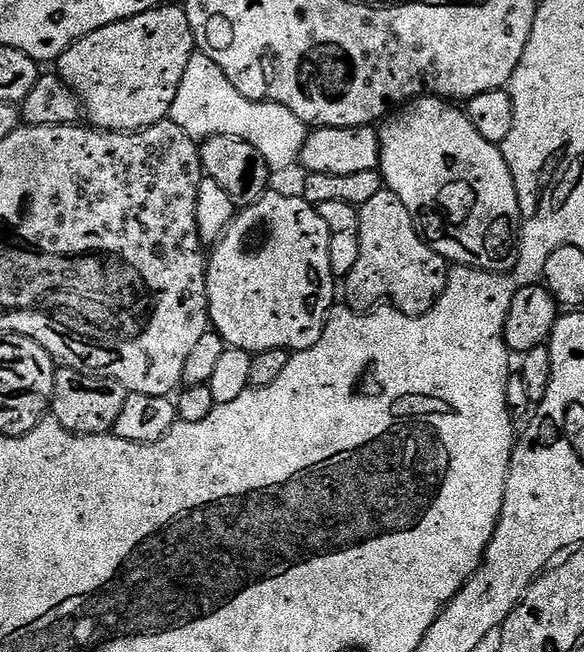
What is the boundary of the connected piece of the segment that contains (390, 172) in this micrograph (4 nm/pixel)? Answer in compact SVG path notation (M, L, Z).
M429 94L423 98L417 98L411 102L405 103L403 107L397 111L401 111L397 116L395 116L395 114L389 115L378 128L380 134L380 166L378 171L384 178L387 191L398 194L398 198L402 198L402 206L406 206L406 210L410 210L412 221L415 222L416 227L420 229L420 234L423 236L425 242L444 260L456 266L475 268L481 272L496 272L497 268L499 268L496 264L500 264L499 271L508 274L516 267L520 230L522 227L522 205L516 193L514 178L506 166L504 156L500 153L499 147L490 142L486 142L486 138L482 138L482 134L478 134L478 130L474 130L474 126L470 122L467 111L460 109L459 112L456 108L459 107L457 107L455 103Z

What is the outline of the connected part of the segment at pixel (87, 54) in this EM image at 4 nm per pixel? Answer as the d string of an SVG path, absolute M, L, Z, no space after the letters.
M165 6L86 34L61 54L54 68L79 96L95 127L109 132L139 132L169 119L174 94L178 94L182 74L186 74L186 62L196 51L187 11Z

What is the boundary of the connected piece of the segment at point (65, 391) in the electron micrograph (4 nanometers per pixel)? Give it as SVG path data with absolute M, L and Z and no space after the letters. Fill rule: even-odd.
M60 366L57 367L54 378L50 416L75 436L106 436L115 429L118 414L122 414L122 406L126 406L128 394L128 389L121 384L105 380L99 374L79 372Z

